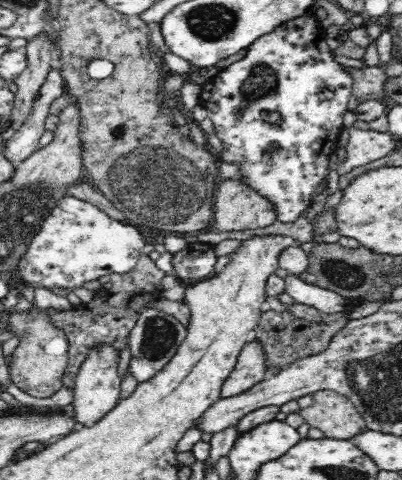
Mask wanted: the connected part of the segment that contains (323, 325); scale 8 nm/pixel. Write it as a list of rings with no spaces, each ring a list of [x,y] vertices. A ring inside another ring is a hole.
[[[288,309],[282,312],[270,310],[262,315],[259,323],[253,329],[252,336],[259,338],[263,348],[265,348],[267,369],[279,365],[287,367],[295,360],[301,360],[304,356],[325,351],[335,333],[350,320],[349,316],[350,310],[347,310],[324,315],[319,322],[307,322],[292,314]]]

